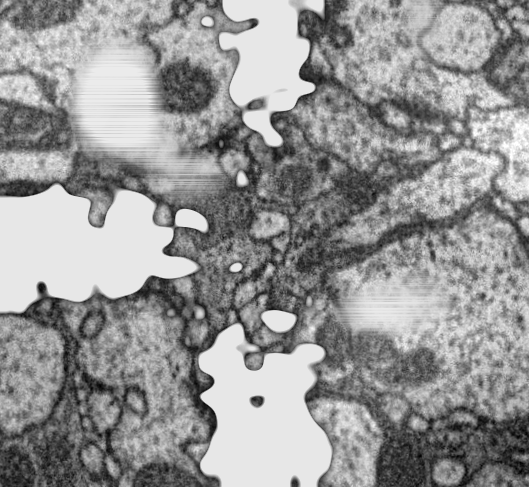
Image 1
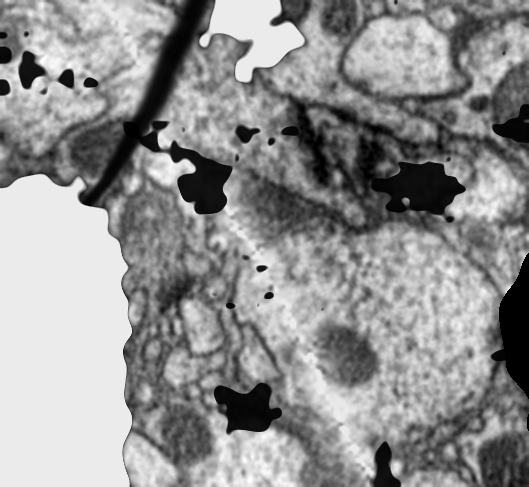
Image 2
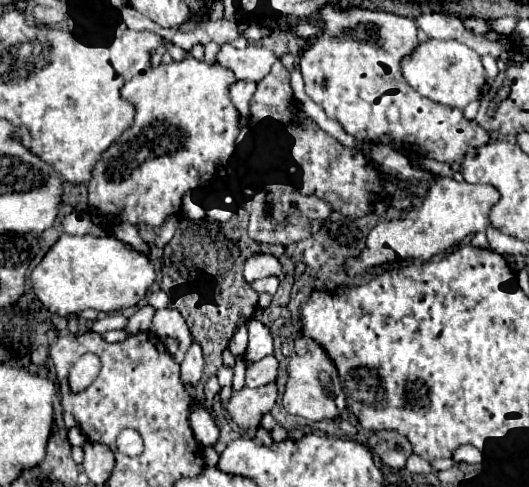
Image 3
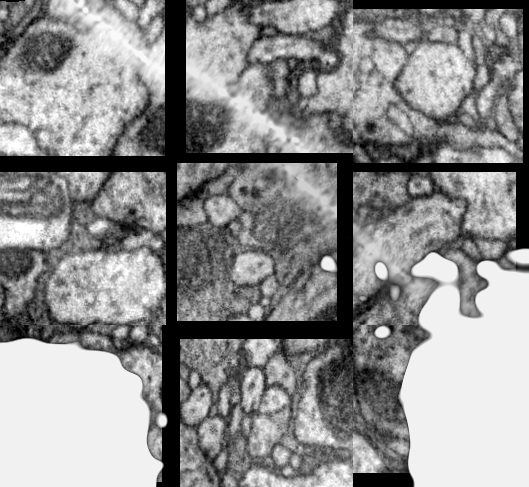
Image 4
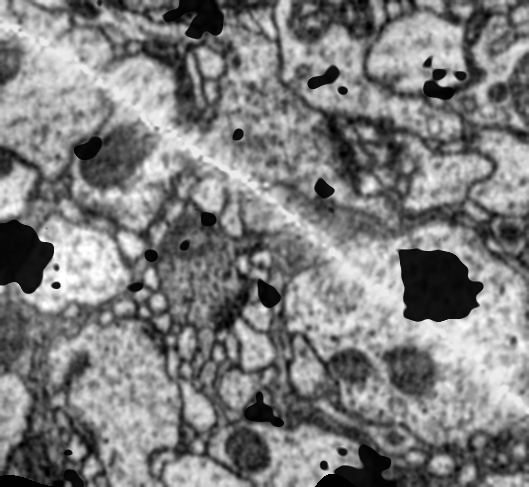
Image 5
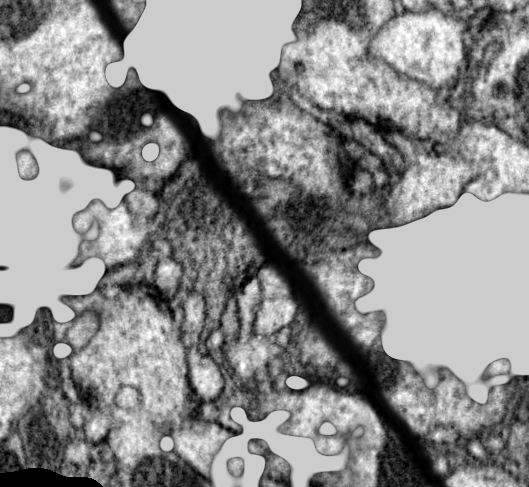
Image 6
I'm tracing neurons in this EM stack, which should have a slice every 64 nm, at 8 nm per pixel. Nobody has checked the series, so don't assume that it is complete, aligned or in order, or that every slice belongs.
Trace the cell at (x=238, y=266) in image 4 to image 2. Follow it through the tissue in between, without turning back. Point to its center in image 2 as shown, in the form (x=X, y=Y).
(x=218, y=240)

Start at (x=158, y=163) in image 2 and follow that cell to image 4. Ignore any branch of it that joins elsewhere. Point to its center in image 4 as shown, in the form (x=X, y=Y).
(x=223, y=210)

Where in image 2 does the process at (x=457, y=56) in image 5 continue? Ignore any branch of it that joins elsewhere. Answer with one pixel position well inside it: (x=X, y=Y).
(x=400, y=57)

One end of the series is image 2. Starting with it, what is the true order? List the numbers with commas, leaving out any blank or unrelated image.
2, 5, 6, 3, 1, 4

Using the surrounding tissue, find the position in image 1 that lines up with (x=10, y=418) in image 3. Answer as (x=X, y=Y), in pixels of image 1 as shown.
(x=15, y=369)

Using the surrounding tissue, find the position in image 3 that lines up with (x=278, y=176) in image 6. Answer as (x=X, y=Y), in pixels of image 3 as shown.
(x=309, y=196)

